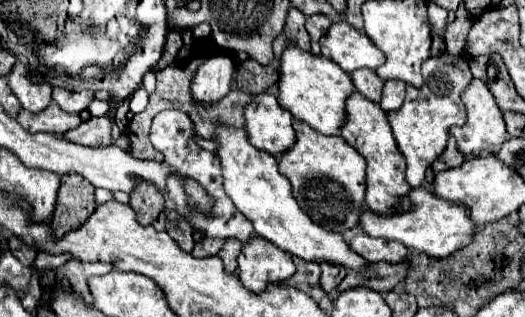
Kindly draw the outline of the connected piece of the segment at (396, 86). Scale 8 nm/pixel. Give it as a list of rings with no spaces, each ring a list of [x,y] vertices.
[[[386,81],[384,91],[382,91],[382,99],[380,99],[380,107],[384,111],[396,111],[398,107],[402,107],[404,87],[406,87],[406,83],[402,83],[402,81]]]

